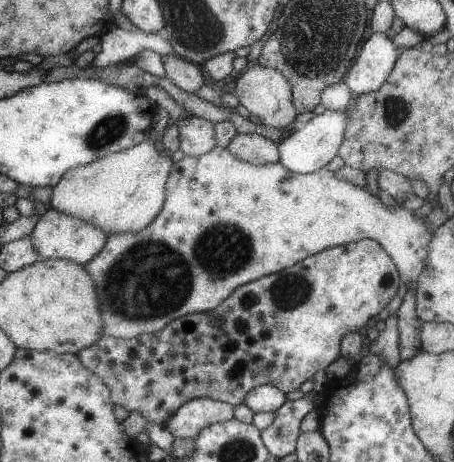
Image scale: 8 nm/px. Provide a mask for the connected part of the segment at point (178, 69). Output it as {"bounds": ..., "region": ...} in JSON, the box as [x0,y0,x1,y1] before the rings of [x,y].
{"bounds":[161,56,203,93],"region":[[[161,56],[162,67],[173,85],[187,93],[194,93],[203,86],[203,73],[197,65],[179,56]]]}

